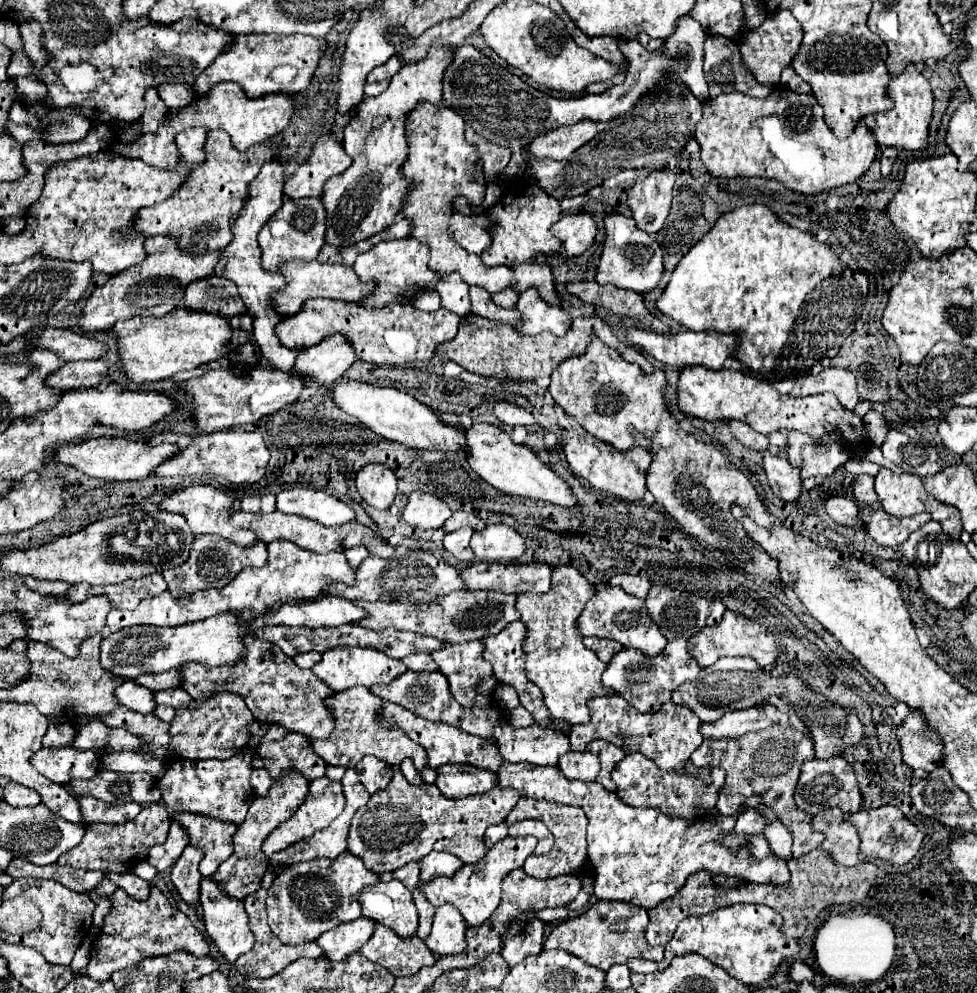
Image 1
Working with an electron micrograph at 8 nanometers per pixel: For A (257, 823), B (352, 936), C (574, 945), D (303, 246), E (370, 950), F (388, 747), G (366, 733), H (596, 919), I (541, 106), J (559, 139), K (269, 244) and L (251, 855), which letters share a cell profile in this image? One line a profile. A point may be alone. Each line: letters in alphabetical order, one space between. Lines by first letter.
A L
B
C H
D K
E
F G
I
J

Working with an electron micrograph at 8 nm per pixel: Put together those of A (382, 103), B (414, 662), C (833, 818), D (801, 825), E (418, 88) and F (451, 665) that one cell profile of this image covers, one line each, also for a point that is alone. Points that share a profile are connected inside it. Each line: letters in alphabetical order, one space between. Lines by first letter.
A E
B
C
D
F

